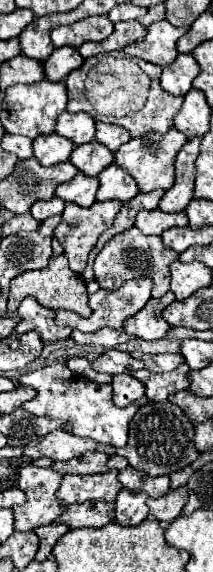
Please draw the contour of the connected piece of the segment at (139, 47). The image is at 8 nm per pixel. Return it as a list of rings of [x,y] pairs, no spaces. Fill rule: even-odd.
[[[156,21],[148,27],[148,33],[142,41],[128,45],[124,51],[128,55],[136,55],[154,65],[168,65],[176,59],[176,41],[188,31],[188,27],[174,27],[170,21]]]

